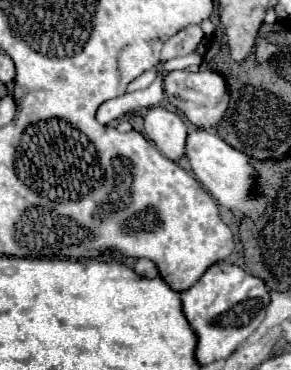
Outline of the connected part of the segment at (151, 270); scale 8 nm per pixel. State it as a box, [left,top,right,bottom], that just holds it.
[134,260,158,278]

